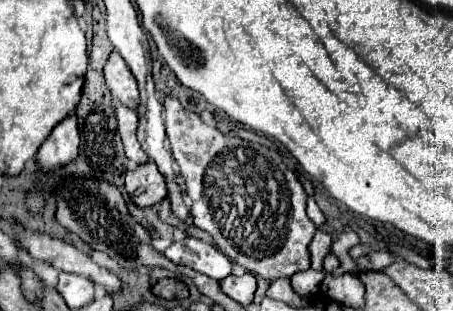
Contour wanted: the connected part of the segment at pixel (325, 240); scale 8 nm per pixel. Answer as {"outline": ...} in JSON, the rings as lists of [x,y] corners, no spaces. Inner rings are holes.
{"outline":[[[320,229],[316,231],[312,243],[310,243],[310,261],[312,261],[312,269],[316,271],[322,271],[322,261],[324,257],[330,253],[330,245],[332,245],[332,239],[330,235],[322,233]]]}

